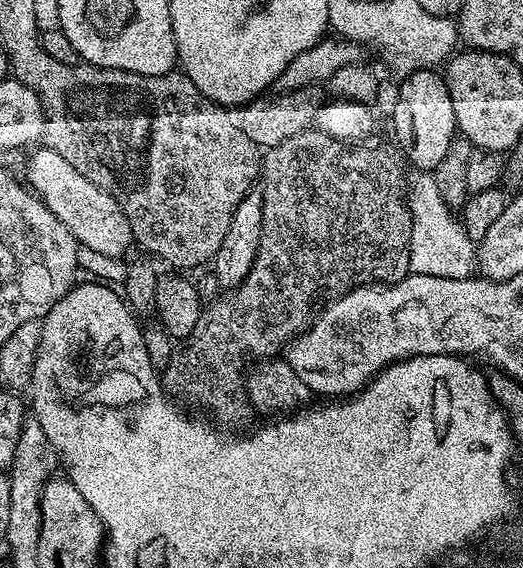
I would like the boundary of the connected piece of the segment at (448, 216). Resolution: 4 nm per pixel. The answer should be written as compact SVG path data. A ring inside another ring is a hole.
M423 170L412 171L407 180L405 195L411 216L411 272L454 280L472 275L476 267L475 242L465 234L462 221L438 193L434 175Z

